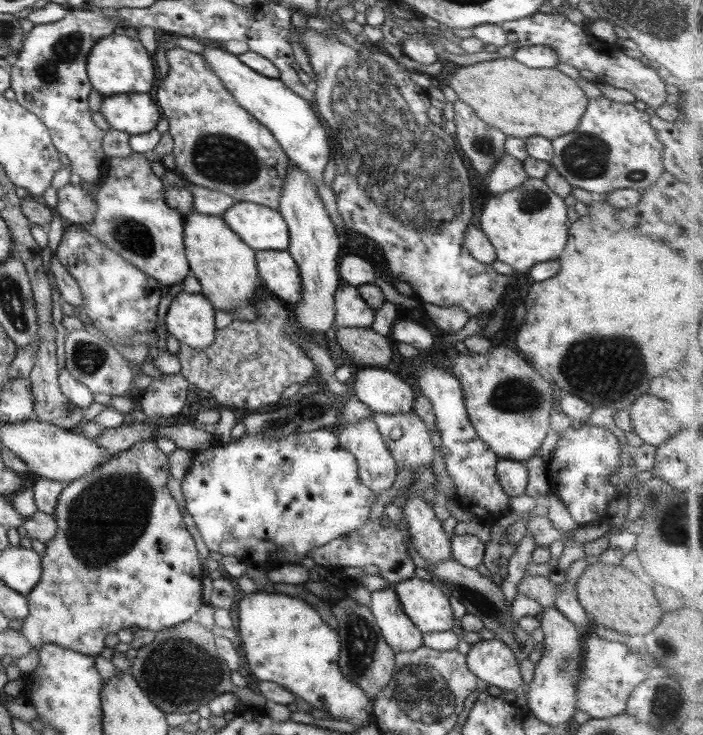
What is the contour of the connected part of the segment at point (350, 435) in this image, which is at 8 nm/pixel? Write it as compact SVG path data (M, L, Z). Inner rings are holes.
M365 418L360 422L346 426L337 438L341 447L350 452L357 461L358 475L364 486L367 486L369 490L372 490L372 493L377 495L391 488L396 480L398 464L388 451L382 435L380 435L376 423L372 419Z

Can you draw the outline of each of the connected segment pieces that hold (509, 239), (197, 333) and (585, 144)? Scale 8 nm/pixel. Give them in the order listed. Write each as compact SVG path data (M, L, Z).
M528 178L514 190L494 196L482 210L480 228L492 246L496 246L496 258L500 262L510 264L515 272L528 272L539 262L559 258L565 249L570 225L563 198L538 178Z
M179 292L171 302L165 323L178 342L198 350L215 341L215 308L202 294Z
M604 96L590 99L576 130L552 139L551 143L553 144L551 166L573 188L587 190L598 197L618 189L643 191L647 186L655 183L665 171L661 157L663 144L658 140L655 128L651 125L650 116L643 110L638 110L633 104L612 102Z

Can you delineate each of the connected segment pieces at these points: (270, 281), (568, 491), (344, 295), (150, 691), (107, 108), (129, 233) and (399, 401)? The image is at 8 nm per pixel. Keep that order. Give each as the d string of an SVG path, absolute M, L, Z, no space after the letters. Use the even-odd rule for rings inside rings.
M261 250L255 254L257 271L264 286L291 307L302 296L300 271L287 250Z
M582 426L580 430L572 427L560 433L560 439L552 457L548 461L548 475L552 491L566 506L572 518L579 525L606 521L608 506L616 499L618 488L608 486L606 476L618 474L622 450L620 442L610 430L600 426Z
M342 283L335 294L335 327L370 327L376 310L372 310L360 296L357 287Z
M196 619L155 633L152 642L137 650L130 674L164 714L188 715L217 696L238 690L230 679L229 666L216 652L214 633Z
M129 93L104 97L100 112L114 130L146 134L164 117L158 107L148 93Z
M133 152L126 158L107 157L102 183L95 195L97 211L92 234L149 277L169 287L181 283L191 268L184 244L183 215L170 208L165 191L161 179L152 172L146 153Z
M366 367L355 374L354 392L371 411L380 414L408 414L416 394L412 386L382 367Z

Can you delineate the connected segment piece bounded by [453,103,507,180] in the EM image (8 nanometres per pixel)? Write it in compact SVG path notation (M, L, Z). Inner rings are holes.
M457 103L454 104L454 124L456 125L456 140L460 150L464 152L464 156L470 160L472 168L478 172L481 178L488 178L492 169L498 164L498 161L507 154L505 148L506 136L496 130L493 126L484 122L476 116L471 106Z

